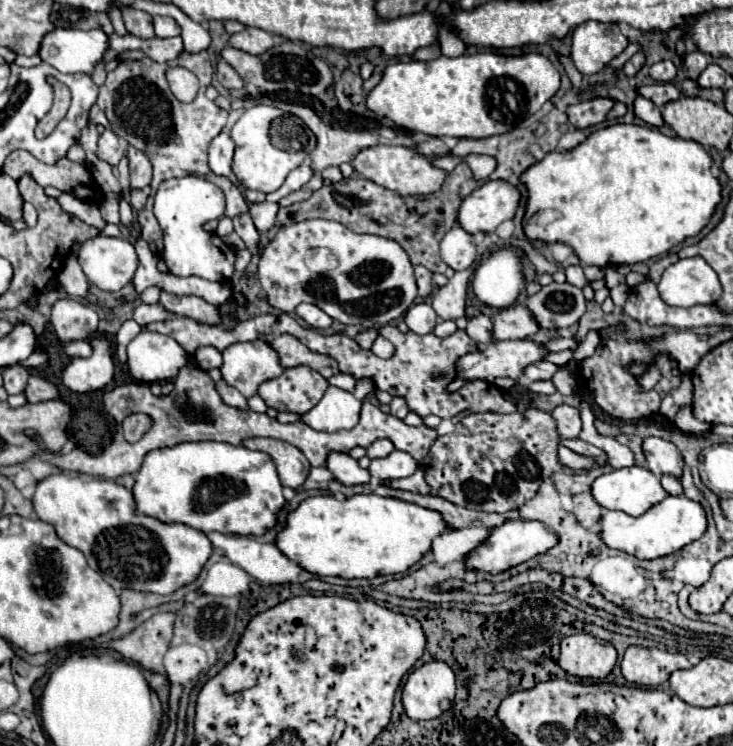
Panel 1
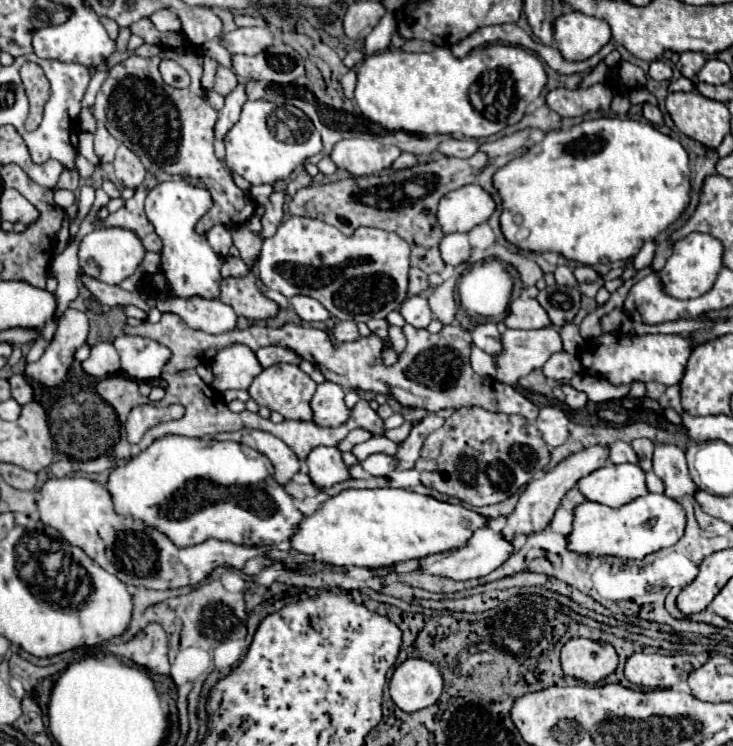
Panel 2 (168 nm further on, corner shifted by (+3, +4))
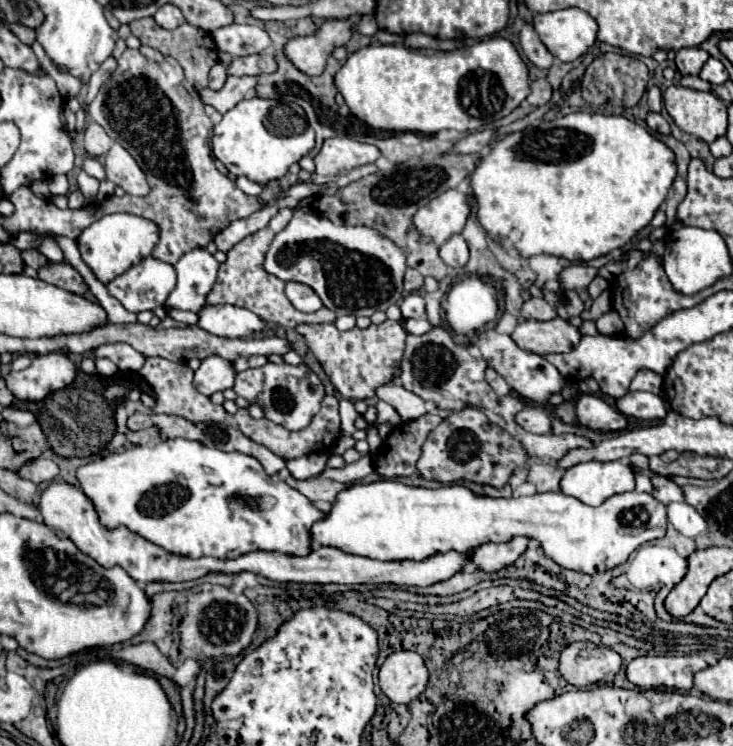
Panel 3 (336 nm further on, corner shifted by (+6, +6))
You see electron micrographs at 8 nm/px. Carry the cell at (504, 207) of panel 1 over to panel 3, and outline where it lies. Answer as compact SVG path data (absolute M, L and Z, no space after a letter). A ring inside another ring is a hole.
M447 190L433 198L413 216L413 230L435 244L443 244L465 228L471 216L471 202L459 190Z

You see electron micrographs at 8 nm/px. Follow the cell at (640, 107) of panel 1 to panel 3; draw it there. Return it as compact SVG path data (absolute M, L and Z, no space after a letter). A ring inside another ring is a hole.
M649 112L645 122L647 122L647 126L649 126L651 130L655 130L655 132L659 132L659 134L669 134L669 132L671 132L671 130L669 130L669 124L667 124L667 120L665 120L661 114Z

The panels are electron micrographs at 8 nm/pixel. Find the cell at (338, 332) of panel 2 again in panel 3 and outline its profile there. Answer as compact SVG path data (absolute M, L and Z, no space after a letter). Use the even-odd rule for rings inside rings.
M281 210L275 218L271 218L271 222L263 230L243 238L237 246L233 246L227 252L227 262L219 266L217 284L209 292L207 304L233 304L233 306L239 306L239 308L247 308L253 314L261 316L261 320L265 320L269 324L283 326L283 328L295 328L297 324L333 324L337 320L335 312L331 312L329 308L321 308L313 314L297 312L285 296L285 282L271 276L271 274L267 274L261 268L261 260L267 252L269 242L273 240L273 236L277 232L281 232L285 228L285 224L289 224L291 218L293 218L293 210Z

